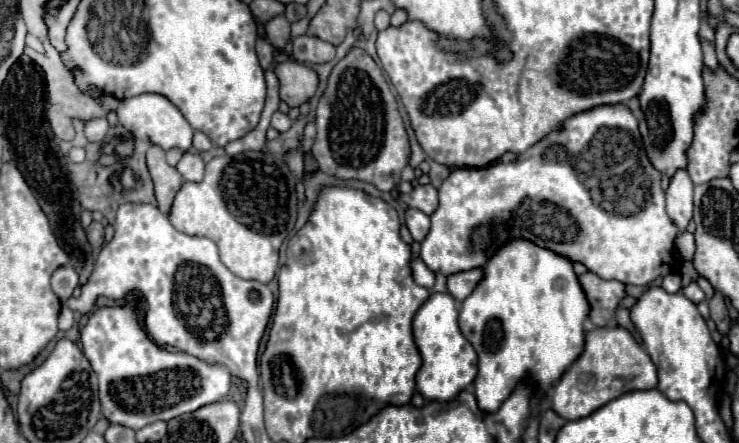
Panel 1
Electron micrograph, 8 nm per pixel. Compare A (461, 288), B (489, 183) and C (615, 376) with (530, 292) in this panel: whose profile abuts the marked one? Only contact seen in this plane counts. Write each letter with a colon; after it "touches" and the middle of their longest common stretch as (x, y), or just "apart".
A: touches (474, 288)
B: touches (532, 243)
C: touches (574, 360)

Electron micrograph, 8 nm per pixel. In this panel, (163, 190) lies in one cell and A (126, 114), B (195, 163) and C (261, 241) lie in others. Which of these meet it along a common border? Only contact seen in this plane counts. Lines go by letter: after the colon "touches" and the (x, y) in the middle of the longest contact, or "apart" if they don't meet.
A: touches (159, 146)
B: touches (179, 173)
C: touches (173, 198)

